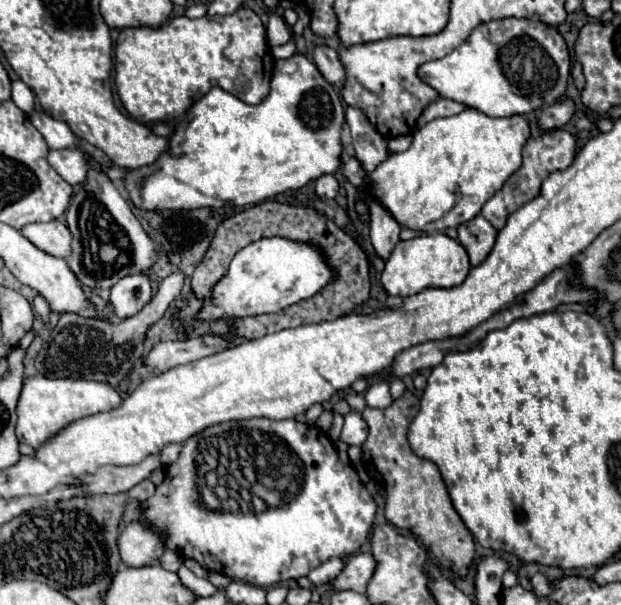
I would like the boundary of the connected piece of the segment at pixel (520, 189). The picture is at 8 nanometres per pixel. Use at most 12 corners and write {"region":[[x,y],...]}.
{"region":[[564,129],[528,139],[522,165],[490,197],[482,215],[500,231],[566,169],[576,139]]}

